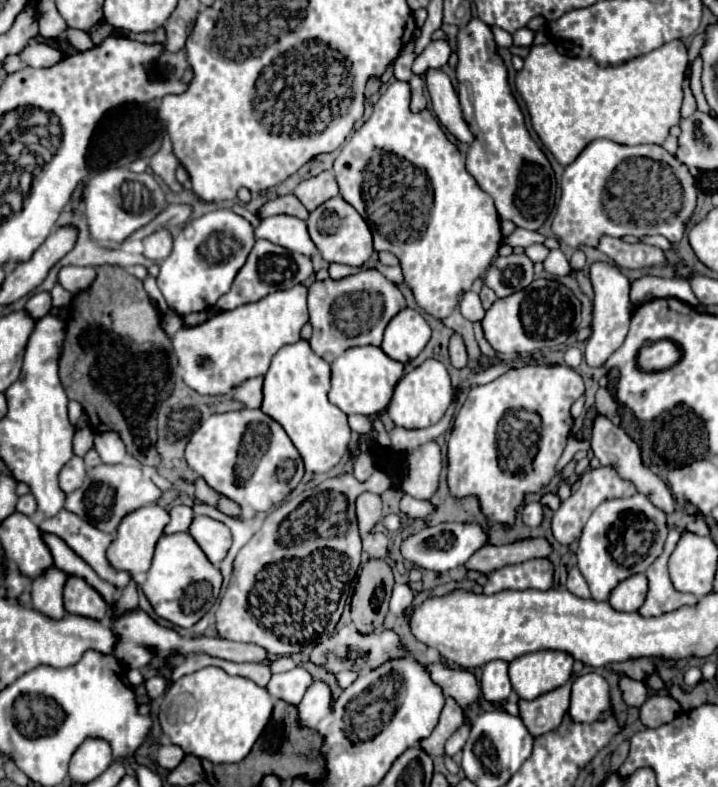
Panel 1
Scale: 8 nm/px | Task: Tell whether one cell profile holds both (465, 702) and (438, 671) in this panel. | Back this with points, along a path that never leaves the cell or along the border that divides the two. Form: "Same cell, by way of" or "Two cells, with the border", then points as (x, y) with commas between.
Same cell, by way of (457, 683)

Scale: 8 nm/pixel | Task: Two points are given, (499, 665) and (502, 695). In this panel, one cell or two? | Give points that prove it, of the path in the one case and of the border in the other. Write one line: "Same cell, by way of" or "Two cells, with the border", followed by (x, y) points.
Same cell, by way of (498, 691)

